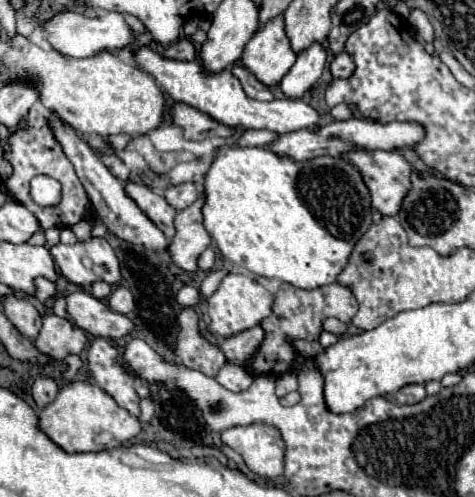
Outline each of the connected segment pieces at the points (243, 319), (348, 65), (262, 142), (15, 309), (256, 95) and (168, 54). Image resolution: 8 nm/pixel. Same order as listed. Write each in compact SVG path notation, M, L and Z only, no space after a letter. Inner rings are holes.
M228 274L220 282L218 290L208 298L208 316L210 316L208 330L216 336L230 338L248 328L254 328L266 316L272 314L272 300L274 300L272 294L264 286L260 286L254 278L246 274Z
M342 52L332 60L330 70L332 70L334 78L348 78L354 72L354 62L346 52Z
M248 130L238 138L238 146L260 146L264 148L266 144L270 144L276 138L276 134L272 134L270 130Z
M6 296L4 298L4 314L8 320L30 340L36 340L42 326L42 316L38 310L22 296Z
M236 64L236 66L230 68L230 72L240 80L244 92L246 92L250 98L254 98L254 100L272 100L272 98L274 98L272 92L270 92L262 82L258 82L256 76L254 76L248 68Z
M182 38L178 44L170 46L164 52L164 58L172 58L172 60L196 60L196 50L190 44L188 38Z

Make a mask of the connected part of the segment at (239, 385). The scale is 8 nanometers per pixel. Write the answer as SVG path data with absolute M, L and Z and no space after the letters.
M226 362L220 370L220 374L216 376L216 382L220 382L226 390L230 392L242 392L244 388L248 388L252 382L248 382L248 372L244 370L244 366L236 366Z

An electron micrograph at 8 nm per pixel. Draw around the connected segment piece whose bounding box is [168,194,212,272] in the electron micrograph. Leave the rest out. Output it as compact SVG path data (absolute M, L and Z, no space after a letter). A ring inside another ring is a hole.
M200 194L200 198L180 210L176 214L176 236L170 240L168 246L168 254L170 258L188 272L196 272L198 270L198 256L212 244L212 236L208 234L208 230L204 230L202 224L202 206L204 206L204 194Z

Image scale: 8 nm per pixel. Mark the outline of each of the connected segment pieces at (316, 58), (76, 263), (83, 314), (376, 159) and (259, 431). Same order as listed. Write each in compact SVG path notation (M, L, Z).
M312 44L308 50L298 54L296 64L282 78L280 88L288 98L302 98L322 76L326 62L326 50L320 44Z
M88 238L72 246L58 244L50 248L50 254L62 274L82 288L90 288L94 282L118 286L122 280L120 262L104 238Z
M84 290L68 294L66 310L82 330L94 336L118 340L130 334L134 328L134 324L124 314L112 312L102 300Z
M350 150L342 158L348 158L352 166L356 166L364 178L364 184L370 190L372 196L372 208L378 210L382 216L396 216L400 212L400 202L404 202L404 194L412 188L410 174L416 170L402 154L398 152L386 152L386 150Z
M264 422L234 426L222 432L222 442L242 454L252 472L266 478L284 474L284 440L276 426L264 426Z

